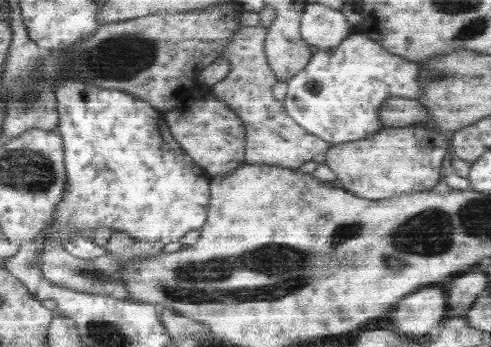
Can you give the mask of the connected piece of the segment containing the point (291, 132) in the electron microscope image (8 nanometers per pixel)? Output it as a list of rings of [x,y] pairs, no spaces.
[[[262,25],[240,28],[227,46],[223,58],[228,61],[228,74],[210,87],[216,99],[234,109],[243,119],[247,131],[246,164],[279,166],[297,169],[305,162],[320,159],[333,144],[310,134],[287,113],[283,102],[276,100],[272,87],[278,82],[266,55],[267,27]]]

